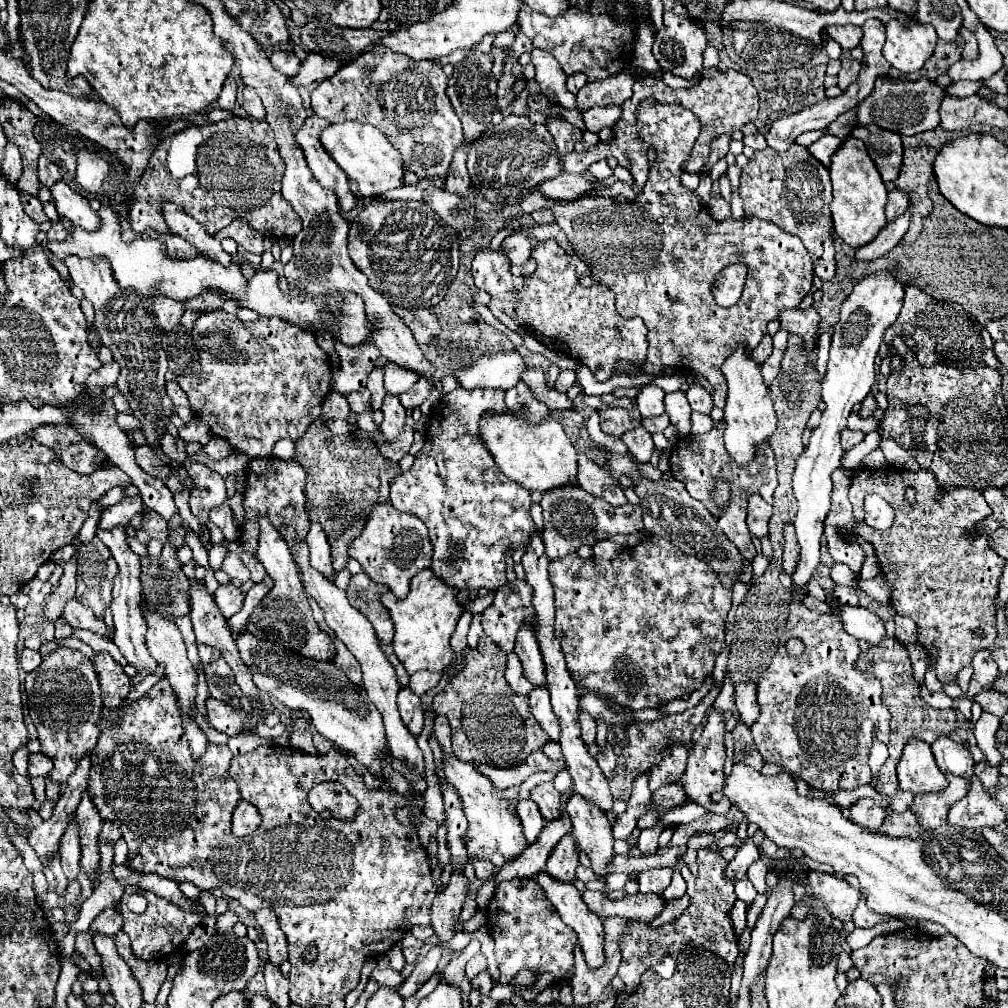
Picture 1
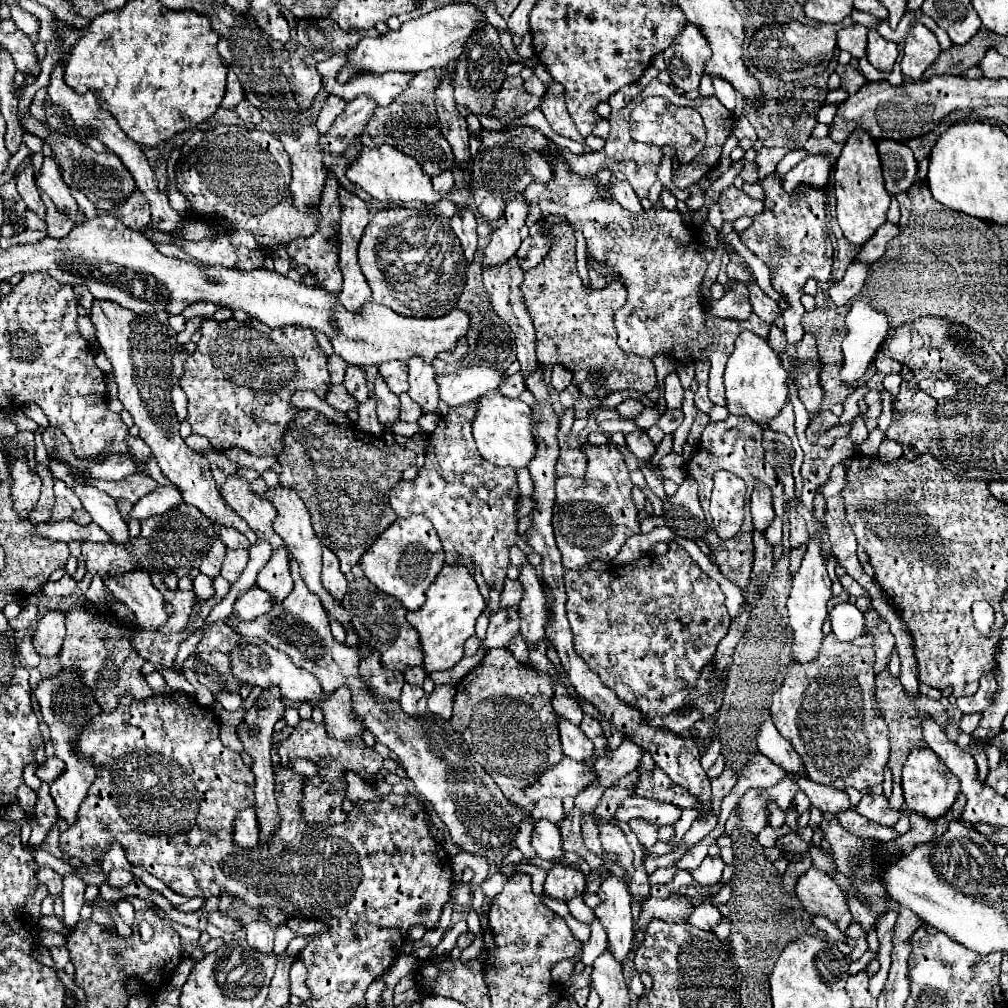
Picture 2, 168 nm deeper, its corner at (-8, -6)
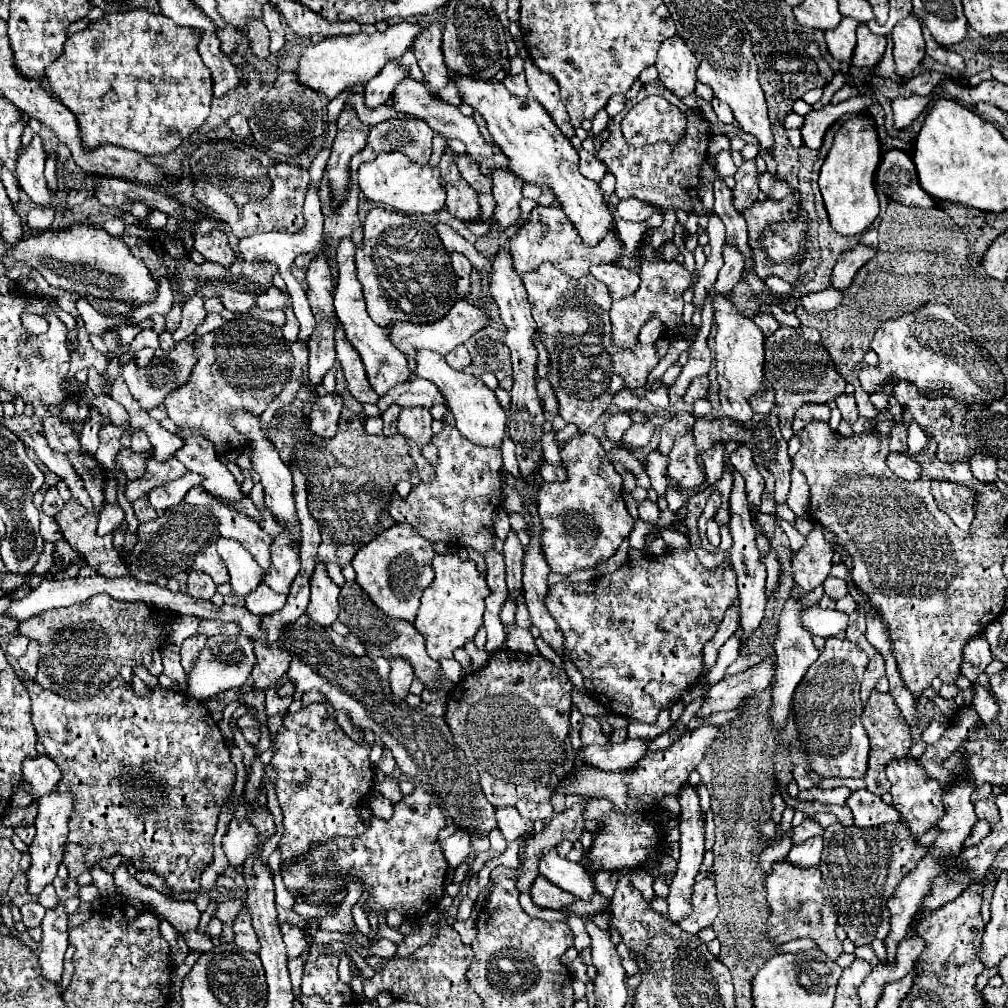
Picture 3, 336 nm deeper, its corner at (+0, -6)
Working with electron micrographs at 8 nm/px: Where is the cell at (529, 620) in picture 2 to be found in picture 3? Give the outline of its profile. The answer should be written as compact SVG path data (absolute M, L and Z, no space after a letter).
M511 531L505 539L505 567L507 567L507 589L509 589L509 599L517 603L517 599L523 595L521 591L521 575L523 575L523 547L517 539L517 535Z

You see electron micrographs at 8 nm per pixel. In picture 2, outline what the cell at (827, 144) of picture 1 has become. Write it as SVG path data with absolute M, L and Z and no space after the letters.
M811 155L807 159L799 161L789 173L785 173L781 177L783 179L783 189L789 195L793 195L799 189L799 185L823 189L827 185L827 181L829 181L829 173L831 173L829 157Z

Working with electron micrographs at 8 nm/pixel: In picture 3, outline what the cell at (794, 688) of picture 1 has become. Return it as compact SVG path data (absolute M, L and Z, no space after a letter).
M827 639L819 659L809 667L805 679L793 693L793 717L799 729L801 751L807 757L807 771L817 777L865 779L869 763L869 737L861 723L859 685L867 667L867 655L847 639Z

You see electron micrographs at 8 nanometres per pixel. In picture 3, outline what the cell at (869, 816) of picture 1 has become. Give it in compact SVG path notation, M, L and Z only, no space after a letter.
M867 789L853 791L847 799L847 807L853 811L857 827L879 827L901 821L901 815L893 805L887 805L879 795L873 795Z

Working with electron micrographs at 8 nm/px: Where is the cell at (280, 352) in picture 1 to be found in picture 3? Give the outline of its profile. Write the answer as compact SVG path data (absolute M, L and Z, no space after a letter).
M237 317L219 329L199 337L193 343L197 351L197 367L185 385L171 391L165 399L169 419L181 431L205 435L219 455L243 447L245 435L229 425L229 411L237 407L261 415L267 405L281 393L289 381L299 381L309 387L307 377L307 343L287 341L281 329L271 327L253 317Z

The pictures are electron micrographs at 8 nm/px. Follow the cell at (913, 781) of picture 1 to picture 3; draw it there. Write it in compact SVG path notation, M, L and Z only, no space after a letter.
M901 757L901 759L891 759L887 763L887 777L891 781L891 797L893 797L893 807L901 813L901 817L907 821L909 829L913 831L913 835L919 839L925 835L925 831L929 831L931 827L935 827L945 809L941 803L941 783L937 783L937 779L931 779L925 769L917 763L915 757Z

